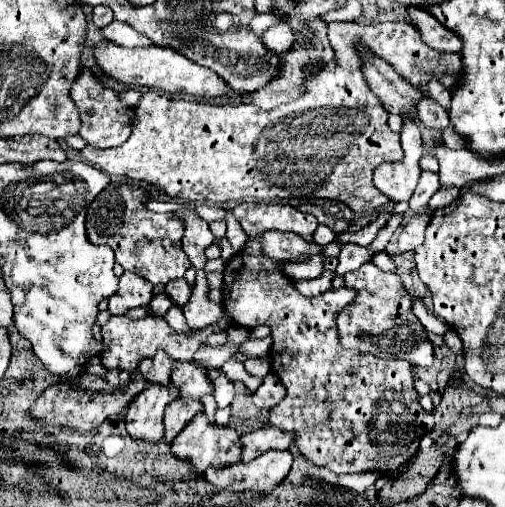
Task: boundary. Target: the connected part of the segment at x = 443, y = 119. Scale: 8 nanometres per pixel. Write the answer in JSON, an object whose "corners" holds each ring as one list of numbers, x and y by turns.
{"corners":[[425,98,419,102,419,120,423,126,443,132,445,128,449,128,449,114,445,108,441,108,437,102]]}

